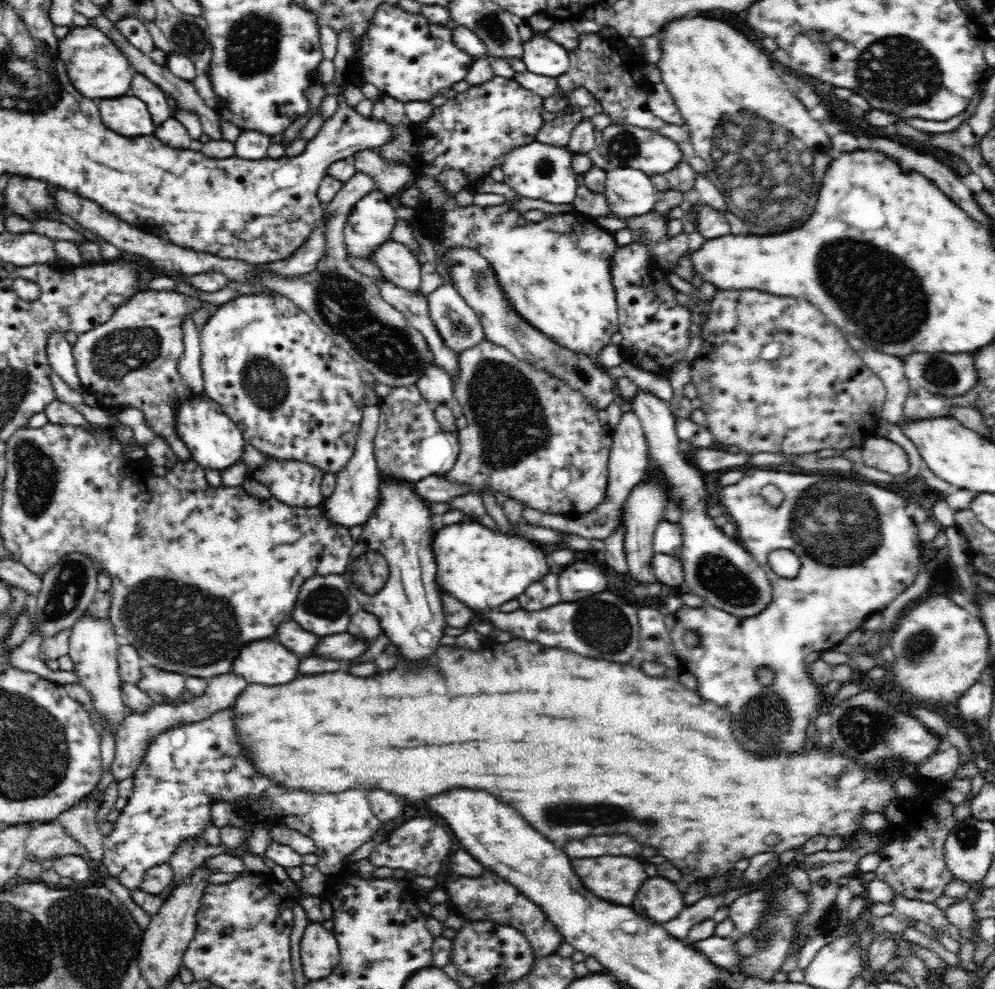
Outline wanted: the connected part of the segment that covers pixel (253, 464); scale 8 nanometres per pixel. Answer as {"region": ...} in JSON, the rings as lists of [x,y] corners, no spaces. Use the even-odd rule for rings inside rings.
{"region":[[[244,442],[240,464],[246,466],[252,480],[260,482],[262,486],[268,486],[272,498],[280,500],[282,504],[288,504],[294,508],[314,508],[324,502],[324,482],[322,480],[326,472],[322,468],[316,468],[314,464],[304,464],[298,460],[276,460],[264,452],[258,452],[250,442]]]}

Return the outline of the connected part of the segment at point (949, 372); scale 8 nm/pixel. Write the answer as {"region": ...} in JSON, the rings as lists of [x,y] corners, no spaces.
{"region":[[[914,352],[902,358],[904,362],[904,370],[906,376],[910,380],[912,390],[916,388],[926,388],[926,392],[934,392],[934,394],[942,394],[942,396],[962,396],[966,394],[972,386],[978,384],[978,376],[974,370],[974,360],[972,354],[968,352],[958,352],[958,354],[950,354],[950,352]]]}

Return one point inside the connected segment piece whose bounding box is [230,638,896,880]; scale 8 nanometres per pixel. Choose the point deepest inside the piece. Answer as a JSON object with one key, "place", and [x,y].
{"place":[652,762]}

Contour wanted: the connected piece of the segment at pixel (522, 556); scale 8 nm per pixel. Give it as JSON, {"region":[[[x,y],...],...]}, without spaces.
{"region":[[[466,520],[452,526],[438,522],[432,536],[432,558],[436,560],[436,586],[440,594],[456,596],[456,600],[476,614],[514,600],[530,582],[540,580],[548,572],[544,552],[538,544],[518,536],[494,534],[482,524]]]}

